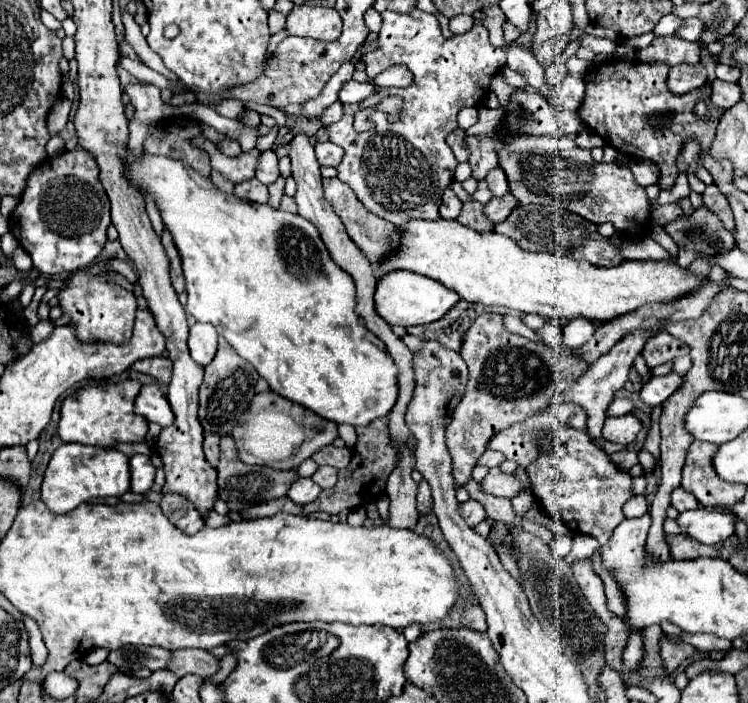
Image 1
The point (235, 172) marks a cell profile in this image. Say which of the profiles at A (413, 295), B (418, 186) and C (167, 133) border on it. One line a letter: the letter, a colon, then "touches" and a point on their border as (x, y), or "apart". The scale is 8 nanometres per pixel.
A: apart
B: apart
C: touches (203, 149)

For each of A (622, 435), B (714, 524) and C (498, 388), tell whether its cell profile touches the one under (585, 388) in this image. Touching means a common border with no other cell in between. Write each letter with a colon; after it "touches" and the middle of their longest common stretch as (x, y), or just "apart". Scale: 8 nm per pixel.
A: touches (603, 425)
B: apart
C: touches (574, 383)

